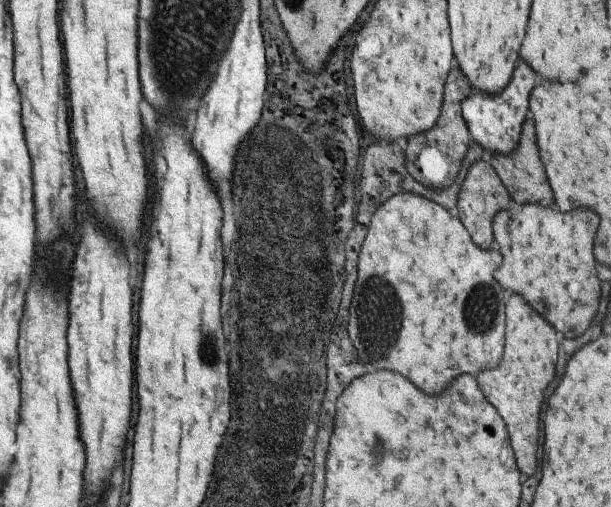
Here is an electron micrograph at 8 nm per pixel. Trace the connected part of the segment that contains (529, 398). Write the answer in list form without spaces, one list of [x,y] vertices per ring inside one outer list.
[[[512,295],[506,303],[505,339],[504,355],[498,369],[478,373],[476,381],[480,393],[500,413],[506,425],[518,471],[524,475],[532,475],[536,467],[540,403],[544,389],[554,377],[558,341],[554,329],[548,323],[544,323],[518,295]]]

